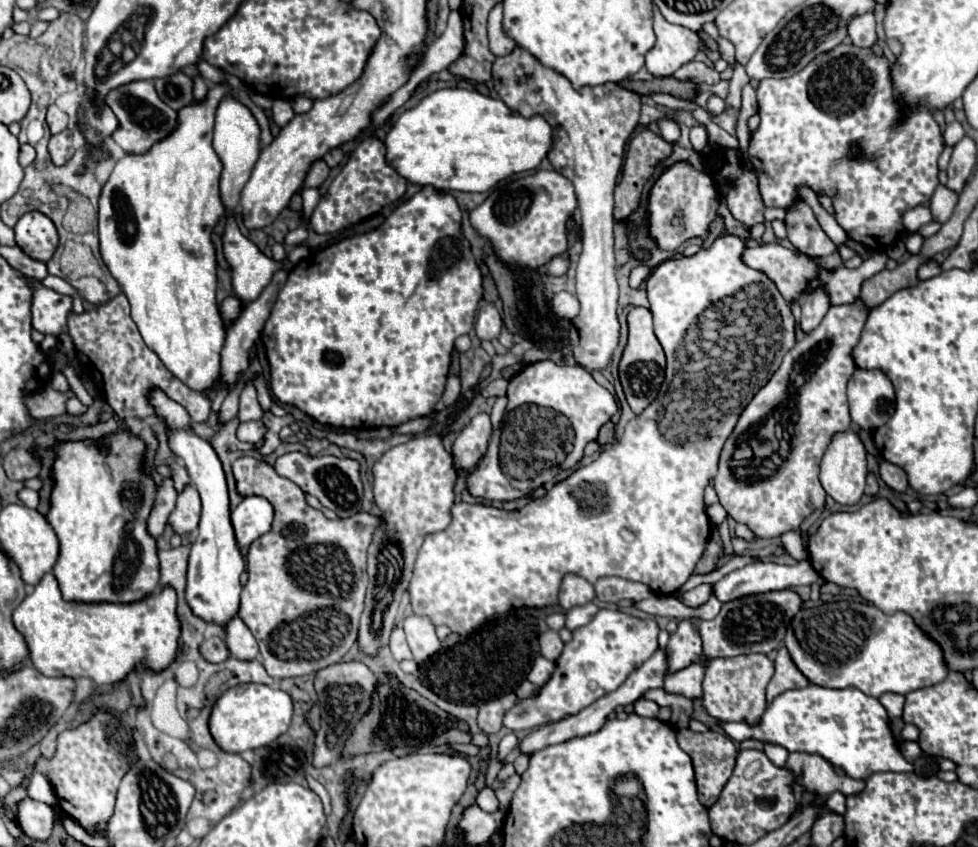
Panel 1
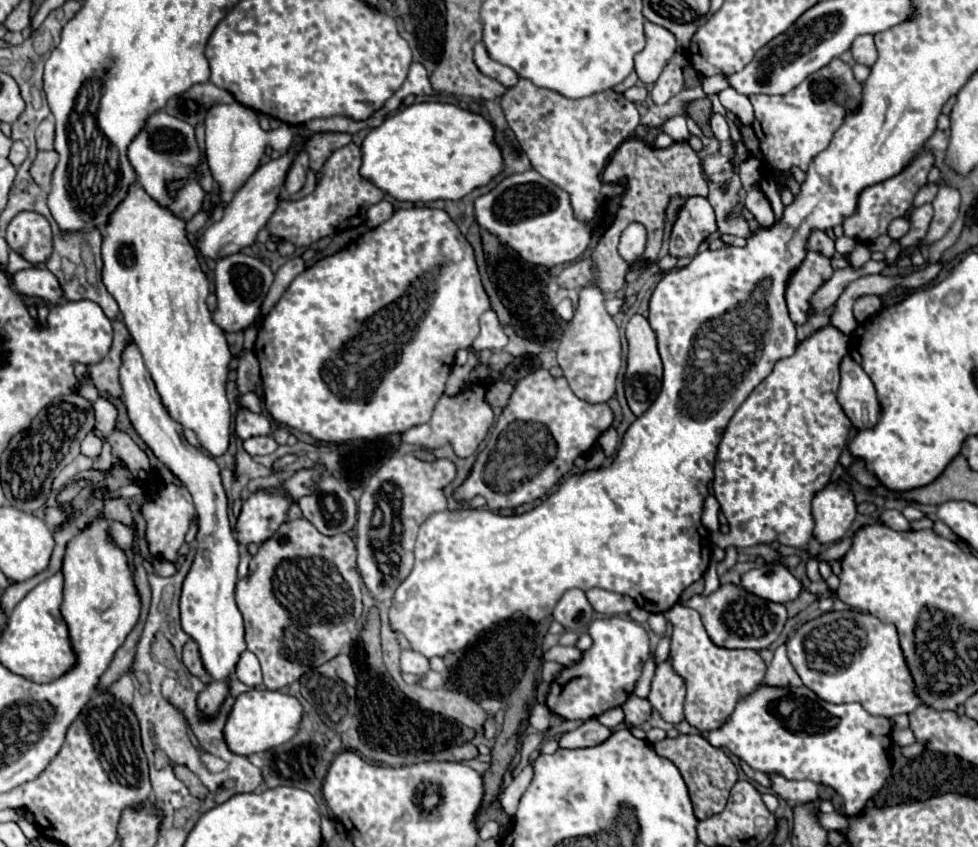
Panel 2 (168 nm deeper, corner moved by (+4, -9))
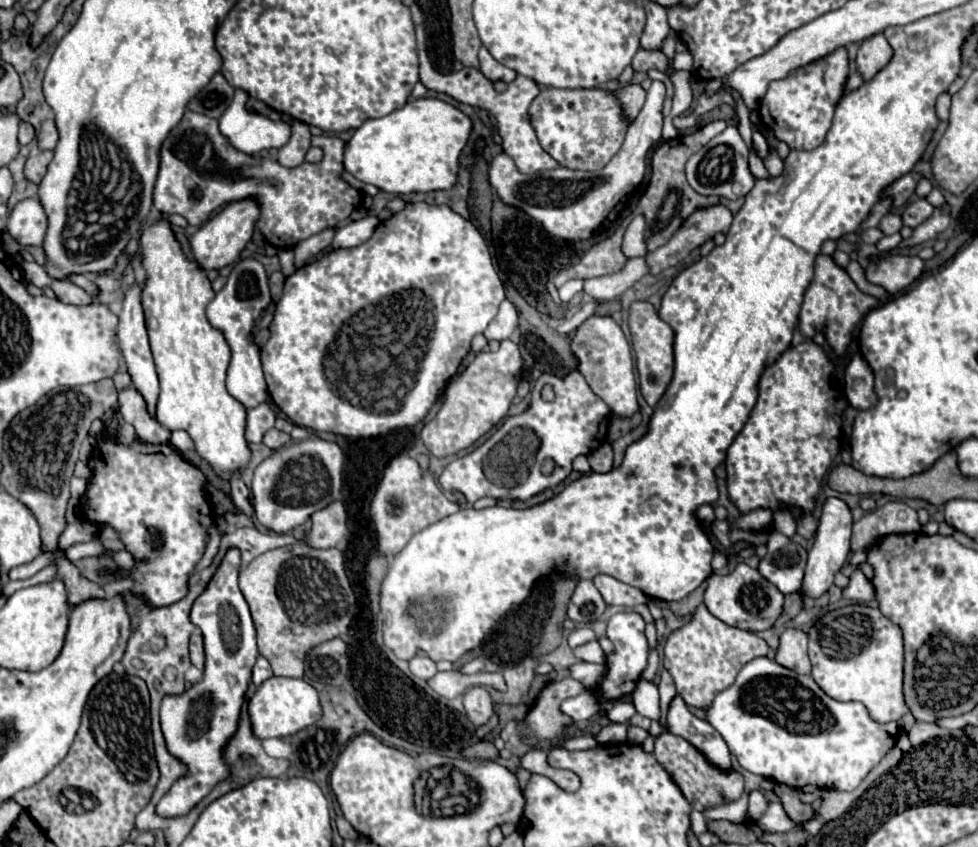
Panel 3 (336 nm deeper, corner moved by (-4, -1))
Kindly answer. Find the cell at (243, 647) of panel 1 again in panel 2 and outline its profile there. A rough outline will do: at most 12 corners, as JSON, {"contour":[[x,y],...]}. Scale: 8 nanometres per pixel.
{"contour":[[250,650],[236,664],[238,680],[256,688],[262,684],[260,662]]}

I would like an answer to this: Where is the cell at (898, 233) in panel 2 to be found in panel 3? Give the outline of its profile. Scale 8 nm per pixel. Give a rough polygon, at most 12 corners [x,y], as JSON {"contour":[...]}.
{"contour":[[886,214],[878,230],[886,236],[902,228],[902,220],[896,214]]}

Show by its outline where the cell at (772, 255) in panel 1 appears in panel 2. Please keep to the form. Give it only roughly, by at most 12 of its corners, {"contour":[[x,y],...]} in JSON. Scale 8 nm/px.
{"contour":[[808,252],[788,278],[792,322],[808,318],[808,298],[832,276],[830,258]]}

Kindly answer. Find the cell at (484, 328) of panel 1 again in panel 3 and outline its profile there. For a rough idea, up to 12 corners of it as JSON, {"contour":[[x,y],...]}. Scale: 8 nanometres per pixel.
{"contour":[[512,302],[500,304],[484,330],[488,340],[506,340],[518,326]]}

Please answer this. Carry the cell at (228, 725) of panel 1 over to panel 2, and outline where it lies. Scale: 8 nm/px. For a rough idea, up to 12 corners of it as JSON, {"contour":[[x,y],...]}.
{"contour":[[252,688],[224,726],[232,754],[288,742],[302,706],[294,696]]}

